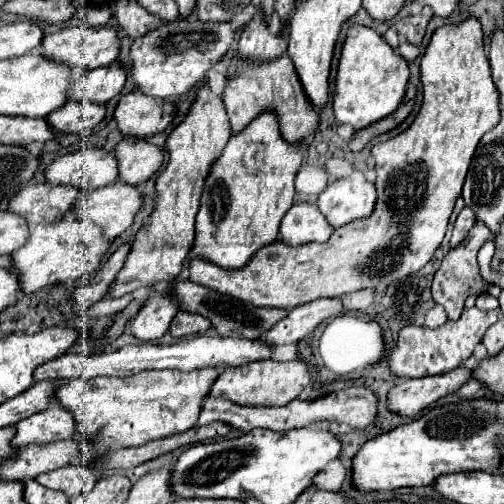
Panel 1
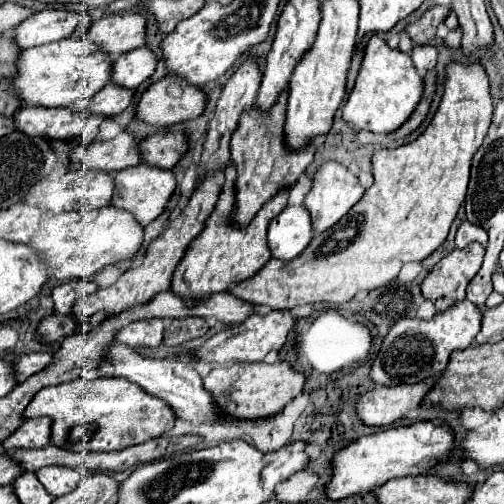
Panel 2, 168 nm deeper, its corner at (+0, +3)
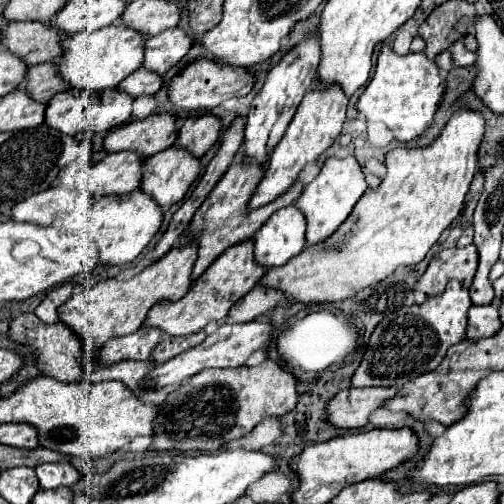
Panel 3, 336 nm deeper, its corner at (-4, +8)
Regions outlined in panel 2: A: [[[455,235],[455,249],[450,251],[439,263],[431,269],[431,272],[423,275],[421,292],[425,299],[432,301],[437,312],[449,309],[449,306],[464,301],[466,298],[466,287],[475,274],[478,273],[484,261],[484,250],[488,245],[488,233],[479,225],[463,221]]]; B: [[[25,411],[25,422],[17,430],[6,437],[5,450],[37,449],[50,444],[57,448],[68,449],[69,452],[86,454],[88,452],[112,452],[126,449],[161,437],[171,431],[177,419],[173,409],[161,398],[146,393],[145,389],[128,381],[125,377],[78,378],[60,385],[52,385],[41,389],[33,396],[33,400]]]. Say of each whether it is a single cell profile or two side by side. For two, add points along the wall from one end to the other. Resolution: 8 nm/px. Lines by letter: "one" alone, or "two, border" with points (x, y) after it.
A: two, border (455, 248), (462, 248), (472, 241), (476, 241), (484, 249)
B: two, border (25, 420), (30, 417), (46, 415), (52, 421), (49, 429), (50, 443)

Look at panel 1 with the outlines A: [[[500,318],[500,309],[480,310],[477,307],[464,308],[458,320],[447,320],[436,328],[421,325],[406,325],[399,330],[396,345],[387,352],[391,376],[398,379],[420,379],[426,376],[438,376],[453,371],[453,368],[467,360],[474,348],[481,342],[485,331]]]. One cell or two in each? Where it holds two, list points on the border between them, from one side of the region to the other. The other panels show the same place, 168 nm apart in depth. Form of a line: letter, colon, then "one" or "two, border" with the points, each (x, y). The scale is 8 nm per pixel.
A: one

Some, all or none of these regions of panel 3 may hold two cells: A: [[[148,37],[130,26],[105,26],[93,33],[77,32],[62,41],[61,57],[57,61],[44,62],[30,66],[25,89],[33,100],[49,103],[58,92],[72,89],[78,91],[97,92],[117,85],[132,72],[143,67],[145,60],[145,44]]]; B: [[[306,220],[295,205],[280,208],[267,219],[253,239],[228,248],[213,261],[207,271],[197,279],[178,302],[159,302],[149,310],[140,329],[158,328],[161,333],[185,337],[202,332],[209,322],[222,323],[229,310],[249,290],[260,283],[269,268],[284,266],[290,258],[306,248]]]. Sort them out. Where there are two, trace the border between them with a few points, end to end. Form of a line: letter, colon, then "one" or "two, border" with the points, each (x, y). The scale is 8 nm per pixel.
A: two, border (55, 61), (57, 73), (72, 88)
B: two, border (252, 239), (253, 259), (260, 265), (268, 268)

